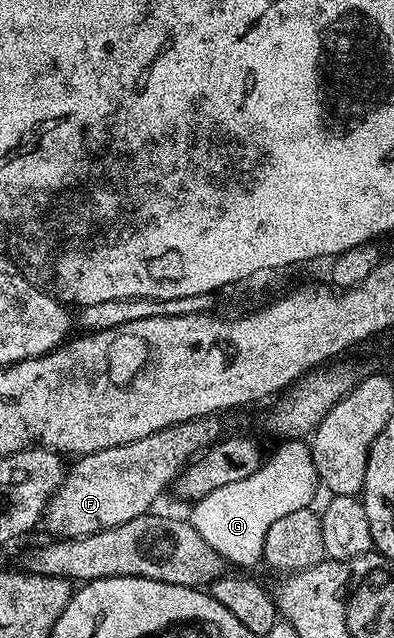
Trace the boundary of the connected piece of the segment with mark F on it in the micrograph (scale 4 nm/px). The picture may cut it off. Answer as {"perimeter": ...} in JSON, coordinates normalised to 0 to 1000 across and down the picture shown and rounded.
{"perimeter":[[[533,652],[475,658],[383,683],[363,683],[363,690],[203,713],[188,723],[195,726],[173,732],[165,754],[124,785],[109,813],[112,829],[155,846],[218,843],[381,804],[396,795],[388,792],[398,779],[442,760],[449,745],[563,685],[556,657]]]}

